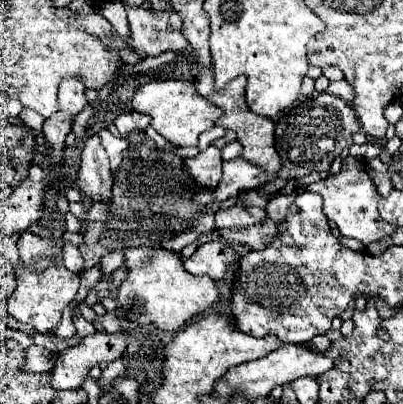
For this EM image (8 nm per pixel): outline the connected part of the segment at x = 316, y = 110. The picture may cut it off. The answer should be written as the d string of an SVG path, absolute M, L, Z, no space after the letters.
M319 93L293 109L283 111L275 123L275 141L283 167L273 177L279 179L303 179L311 171L325 171L331 167L343 149L353 145L351 137L361 129L353 107L329 93Z

